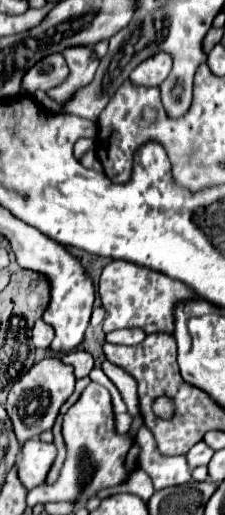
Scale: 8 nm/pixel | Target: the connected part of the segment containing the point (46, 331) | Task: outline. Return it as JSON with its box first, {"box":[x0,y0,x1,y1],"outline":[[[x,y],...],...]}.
{"box":[31,320,53,348],"outline":[[[37,320],[33,326],[33,334],[31,334],[31,342],[35,344],[35,348],[47,348],[51,340],[53,340],[53,328],[47,322]]]}

